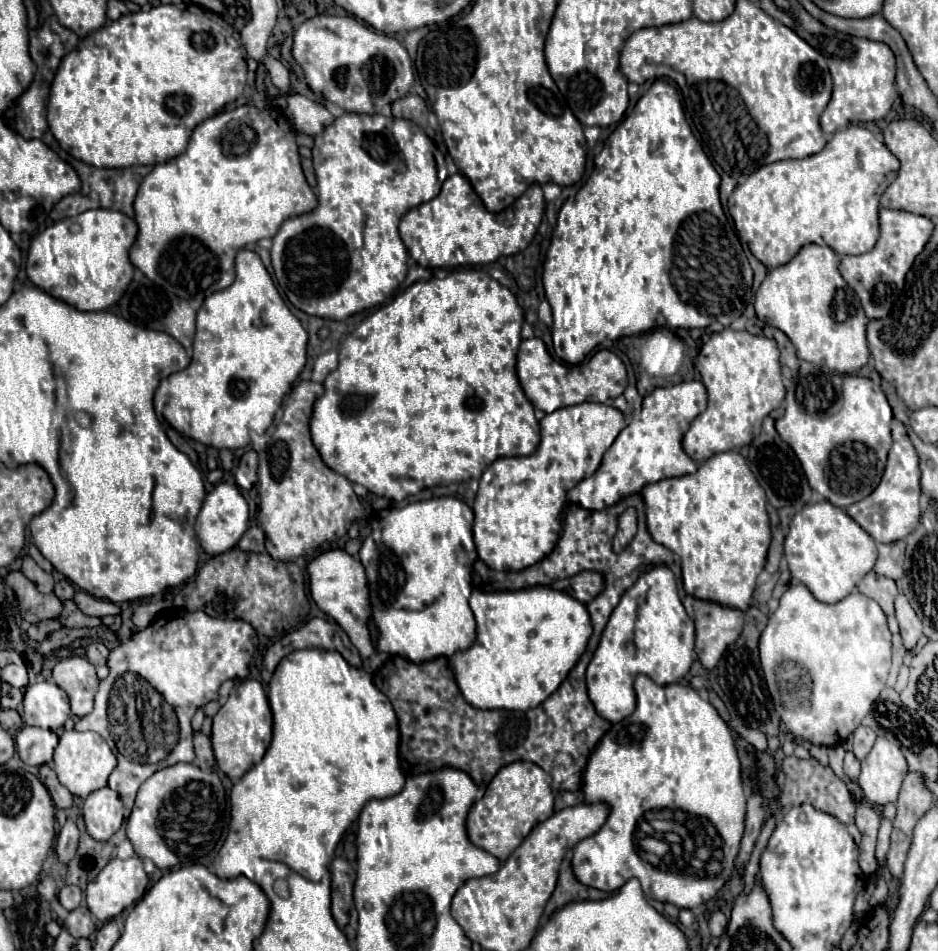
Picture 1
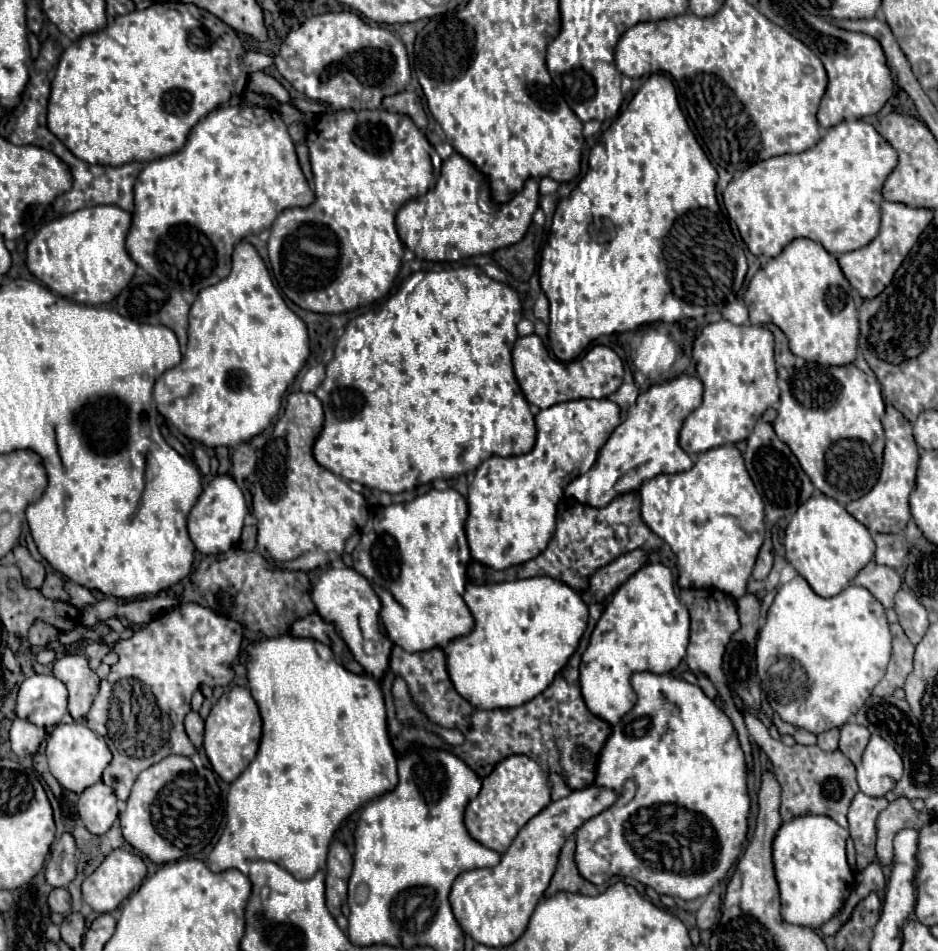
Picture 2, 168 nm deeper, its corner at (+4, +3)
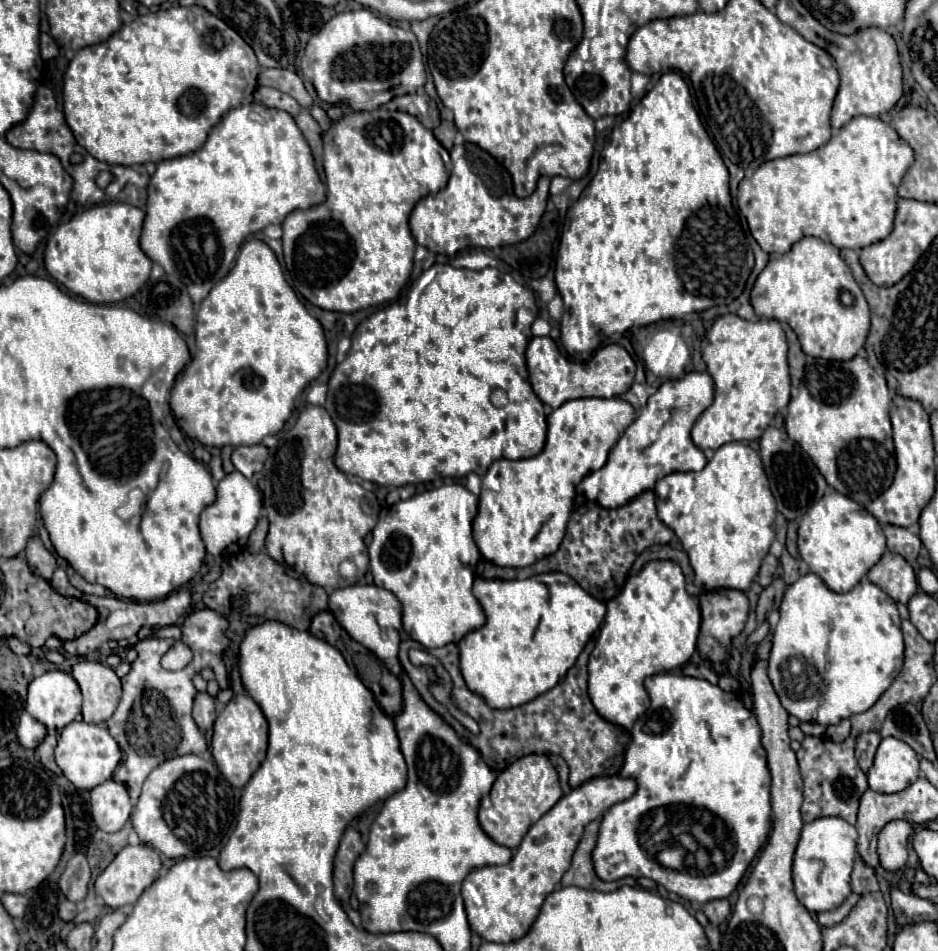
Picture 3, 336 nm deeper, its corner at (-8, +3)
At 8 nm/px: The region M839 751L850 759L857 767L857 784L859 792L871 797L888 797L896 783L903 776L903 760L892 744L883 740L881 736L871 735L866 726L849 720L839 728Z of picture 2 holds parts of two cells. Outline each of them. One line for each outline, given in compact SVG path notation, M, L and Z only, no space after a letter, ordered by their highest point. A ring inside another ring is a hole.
M853 720L846 722L839 730L839 751L842 751L855 766L861 764L862 755L870 741L871 732L866 726Z
M871 735L870 741L863 752L861 764L857 765L857 784L859 792L871 797L888 797L896 783L903 776L903 760L892 744L883 740L881 736Z

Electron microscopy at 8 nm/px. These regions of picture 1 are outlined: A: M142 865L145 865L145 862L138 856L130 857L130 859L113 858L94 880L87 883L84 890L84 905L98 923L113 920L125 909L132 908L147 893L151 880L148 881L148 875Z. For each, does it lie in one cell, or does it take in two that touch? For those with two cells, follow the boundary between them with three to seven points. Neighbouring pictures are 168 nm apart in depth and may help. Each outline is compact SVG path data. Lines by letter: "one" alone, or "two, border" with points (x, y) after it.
A: one

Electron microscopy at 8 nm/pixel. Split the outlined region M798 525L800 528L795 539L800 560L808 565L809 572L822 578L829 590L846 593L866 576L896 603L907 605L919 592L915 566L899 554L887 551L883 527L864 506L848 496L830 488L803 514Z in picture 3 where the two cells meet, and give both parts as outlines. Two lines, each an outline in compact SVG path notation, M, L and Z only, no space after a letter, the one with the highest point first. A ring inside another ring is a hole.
M831 488L811 505L798 525L795 539L800 560L808 565L809 572L822 578L829 590L837 593L854 588L887 551L887 538L876 518L855 500Z
M889 551L866 575L870 582L884 590L894 602L905 605L920 590L916 576L915 566L910 565L899 554Z

